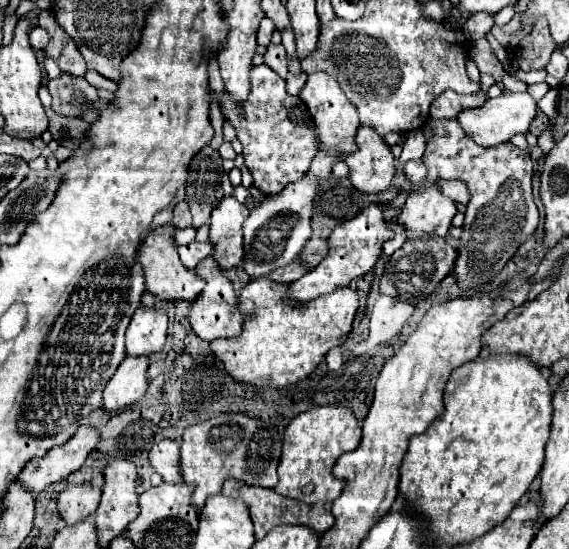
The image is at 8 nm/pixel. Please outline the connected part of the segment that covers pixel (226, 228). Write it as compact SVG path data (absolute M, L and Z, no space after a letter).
M234 196L222 198L210 218L210 246L214 246L214 260L220 270L232 270L240 266L244 256L242 224L248 218L250 208L240 204Z

